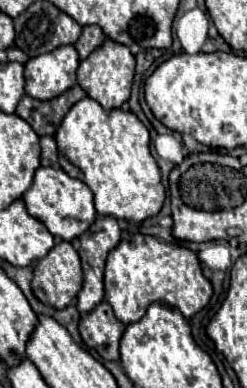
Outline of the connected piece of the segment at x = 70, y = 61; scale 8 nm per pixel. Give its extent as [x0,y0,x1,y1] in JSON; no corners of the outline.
[26,45,78,101]

